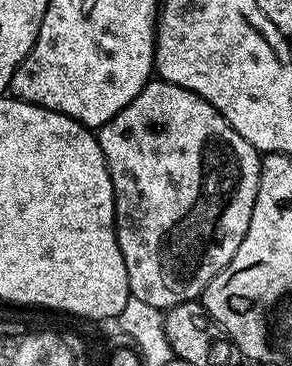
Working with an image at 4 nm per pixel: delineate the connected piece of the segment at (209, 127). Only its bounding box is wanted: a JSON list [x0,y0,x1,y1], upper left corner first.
[96,79,262,310]

